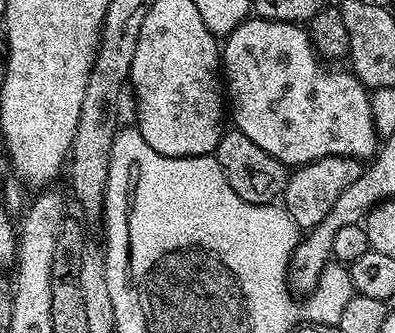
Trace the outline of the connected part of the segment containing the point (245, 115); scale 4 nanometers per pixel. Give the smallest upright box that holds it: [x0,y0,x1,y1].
[219,16,379,168]

